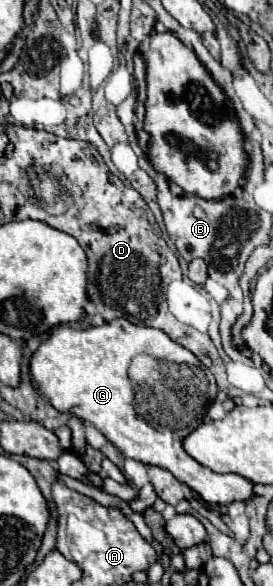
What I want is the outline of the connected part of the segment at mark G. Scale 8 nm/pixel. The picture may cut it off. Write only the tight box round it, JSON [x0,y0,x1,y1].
[30,319,254,505]

